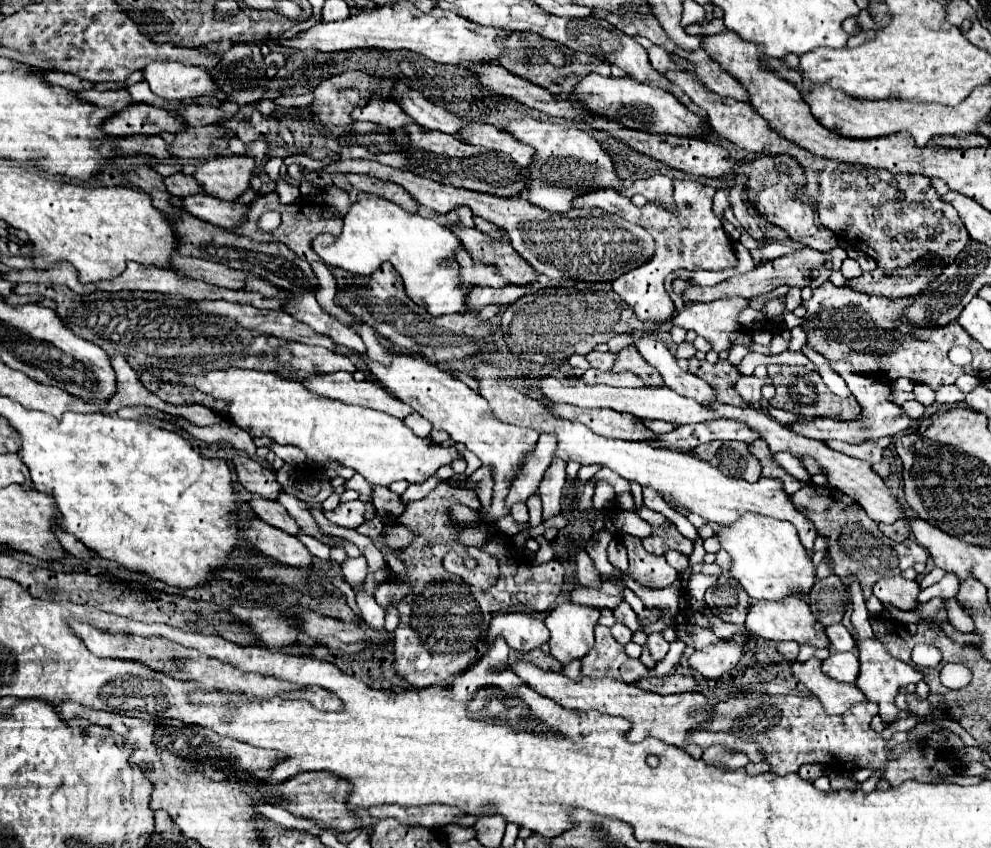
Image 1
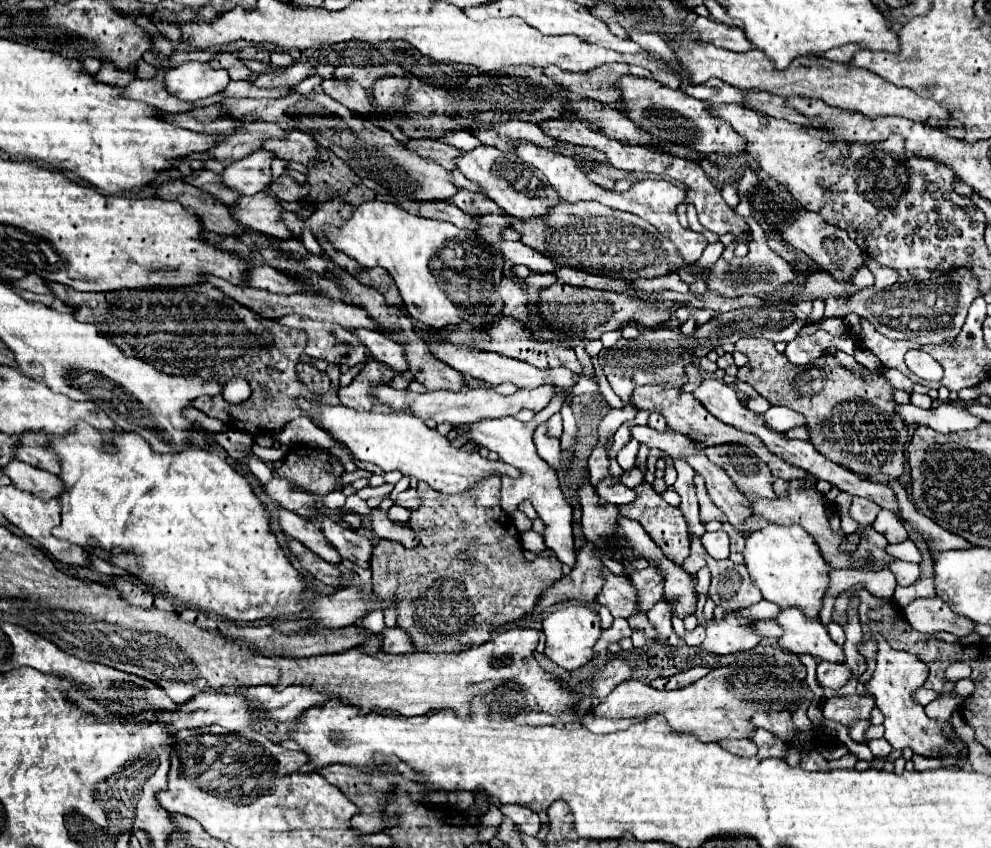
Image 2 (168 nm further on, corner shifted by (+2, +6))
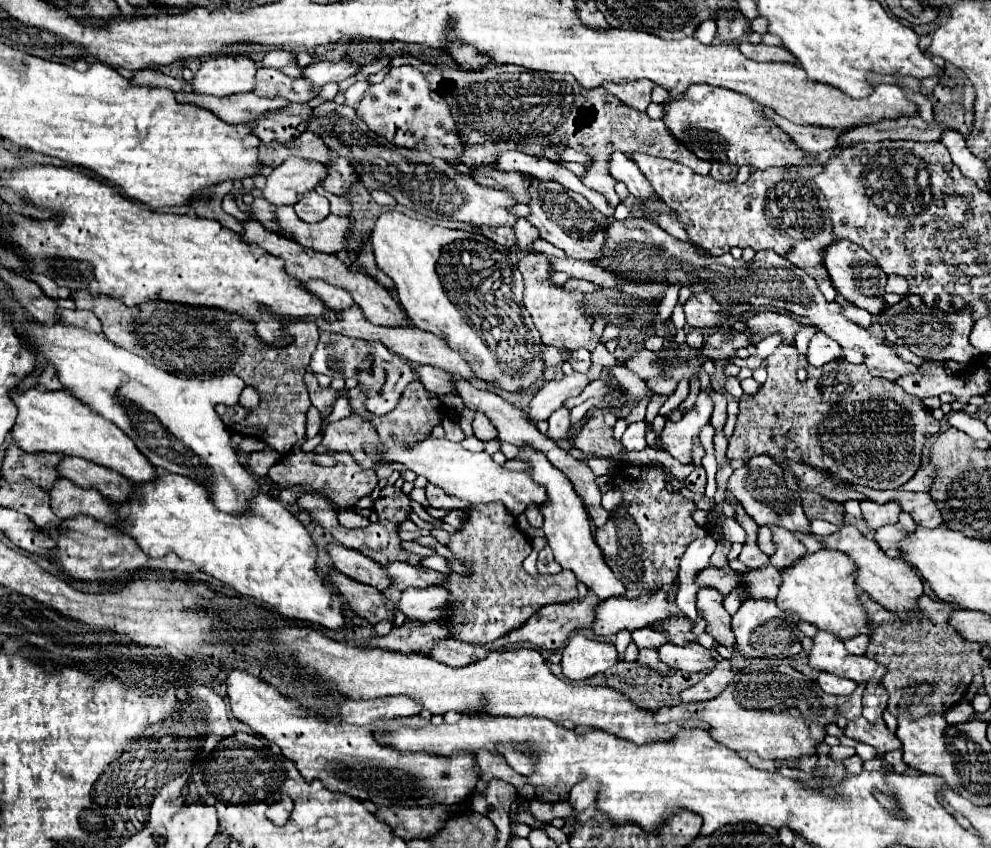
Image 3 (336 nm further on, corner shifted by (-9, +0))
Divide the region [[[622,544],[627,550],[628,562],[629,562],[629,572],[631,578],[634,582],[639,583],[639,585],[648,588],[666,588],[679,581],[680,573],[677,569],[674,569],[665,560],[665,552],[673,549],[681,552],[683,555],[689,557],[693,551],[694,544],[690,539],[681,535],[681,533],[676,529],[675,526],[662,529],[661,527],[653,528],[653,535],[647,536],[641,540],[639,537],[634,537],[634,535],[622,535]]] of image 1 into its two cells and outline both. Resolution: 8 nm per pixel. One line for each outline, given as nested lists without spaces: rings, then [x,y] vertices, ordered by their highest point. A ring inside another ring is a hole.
[[[675,526],[665,529],[654,527],[653,535],[643,538],[642,542],[646,551],[662,556],[664,556],[666,551],[673,549],[689,557],[694,547],[693,542],[681,535]]]
[[[626,534],[621,538],[629,557],[628,573],[634,582],[648,588],[666,588],[677,584],[680,573],[669,565],[665,556],[646,551],[639,537]]]

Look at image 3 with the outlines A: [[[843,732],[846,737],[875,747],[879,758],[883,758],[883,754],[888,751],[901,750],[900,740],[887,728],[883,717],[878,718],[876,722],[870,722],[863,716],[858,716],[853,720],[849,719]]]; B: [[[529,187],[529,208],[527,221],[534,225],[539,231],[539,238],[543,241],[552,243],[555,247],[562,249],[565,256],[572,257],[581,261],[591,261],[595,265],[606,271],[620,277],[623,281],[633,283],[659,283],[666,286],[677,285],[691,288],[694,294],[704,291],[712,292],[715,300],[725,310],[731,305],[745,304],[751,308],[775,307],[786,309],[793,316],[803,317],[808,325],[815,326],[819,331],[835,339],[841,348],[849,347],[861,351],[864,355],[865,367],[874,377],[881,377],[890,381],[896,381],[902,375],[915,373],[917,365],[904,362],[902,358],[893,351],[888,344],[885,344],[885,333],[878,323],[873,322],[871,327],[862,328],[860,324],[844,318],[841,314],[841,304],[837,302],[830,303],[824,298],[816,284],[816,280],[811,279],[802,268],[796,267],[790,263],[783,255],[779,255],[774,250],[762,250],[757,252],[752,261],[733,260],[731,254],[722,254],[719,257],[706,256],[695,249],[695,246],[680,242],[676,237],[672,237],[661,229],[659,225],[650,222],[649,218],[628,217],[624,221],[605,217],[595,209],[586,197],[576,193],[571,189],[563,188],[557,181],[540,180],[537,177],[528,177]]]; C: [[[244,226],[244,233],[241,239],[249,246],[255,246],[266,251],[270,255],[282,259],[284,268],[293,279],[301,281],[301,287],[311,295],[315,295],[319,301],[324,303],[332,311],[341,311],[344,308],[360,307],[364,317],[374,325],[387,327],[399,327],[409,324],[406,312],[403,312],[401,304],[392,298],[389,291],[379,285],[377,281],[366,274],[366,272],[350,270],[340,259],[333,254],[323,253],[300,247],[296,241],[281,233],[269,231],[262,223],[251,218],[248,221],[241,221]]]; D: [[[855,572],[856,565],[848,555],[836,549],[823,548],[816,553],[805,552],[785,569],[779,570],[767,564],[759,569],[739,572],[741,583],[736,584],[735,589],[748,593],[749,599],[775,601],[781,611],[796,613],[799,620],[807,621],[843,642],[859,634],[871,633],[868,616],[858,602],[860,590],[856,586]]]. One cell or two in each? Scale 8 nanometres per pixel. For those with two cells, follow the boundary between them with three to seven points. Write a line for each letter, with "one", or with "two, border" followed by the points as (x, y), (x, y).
A: one
B: two, border (609, 218), (603, 231), (604, 240), (601, 255), (592, 261)
C: two, border (301, 282), (310, 278), (316, 278), (339, 286), (347, 292), (355, 305)
D: two, border (780, 570), (780, 581), (775, 600)

